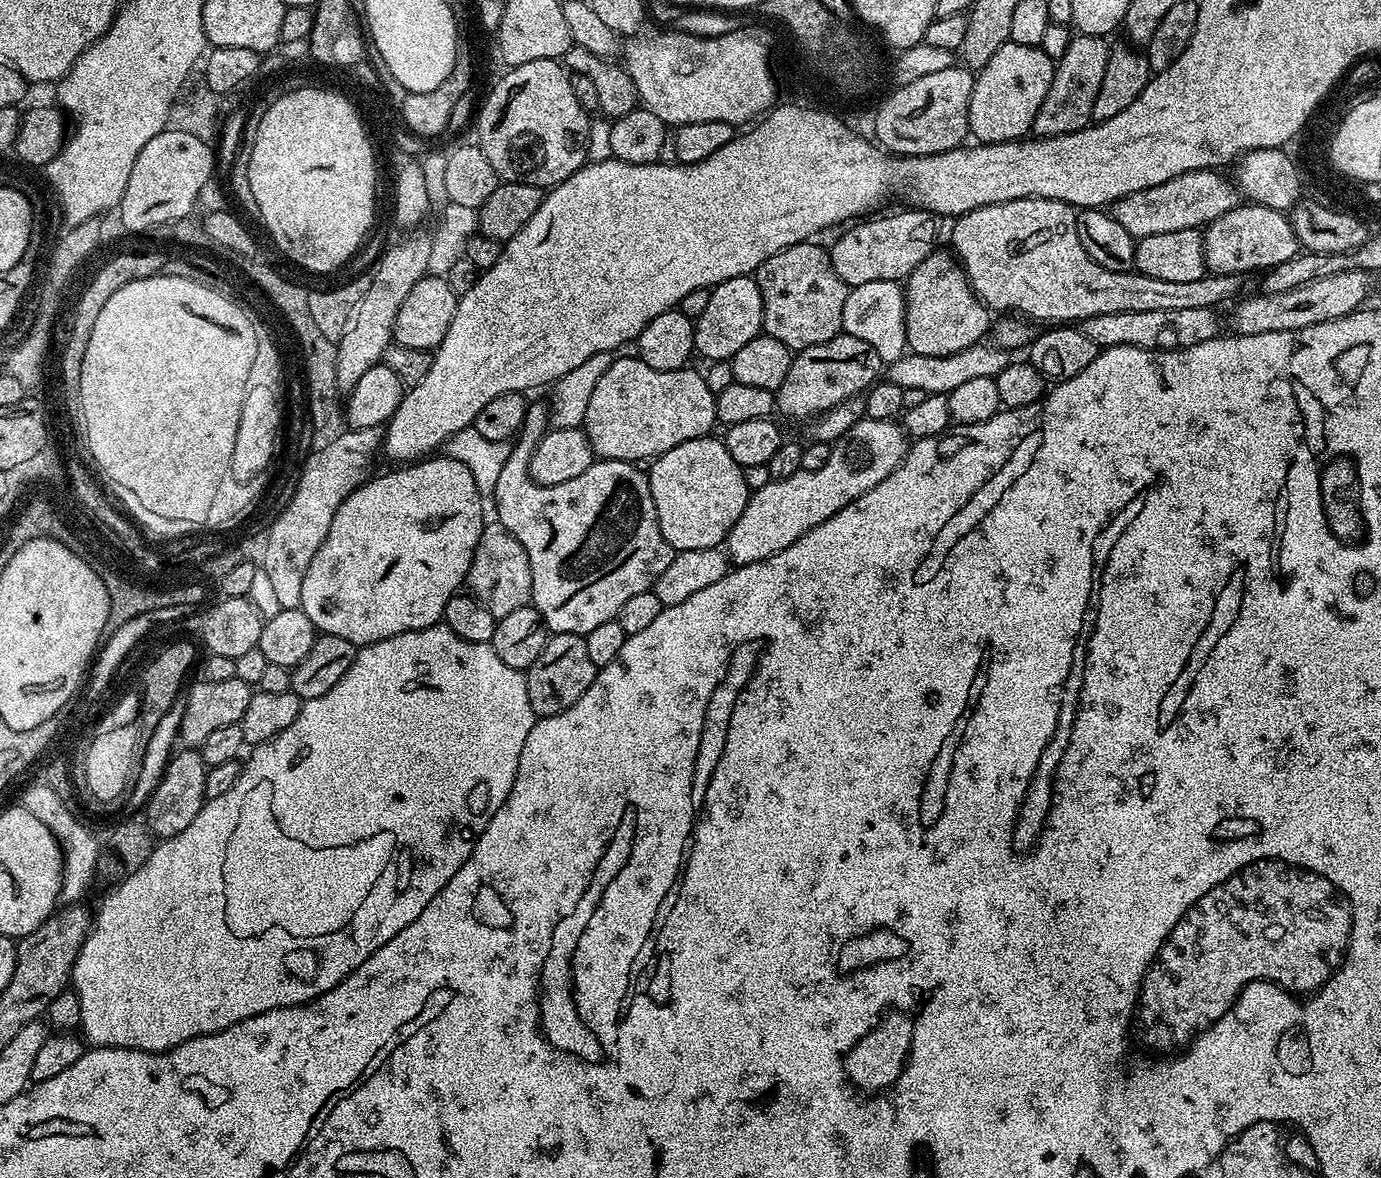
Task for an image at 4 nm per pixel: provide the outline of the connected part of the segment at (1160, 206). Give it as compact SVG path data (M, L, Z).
M1216 170L1187 172L1178 178L1170 178L1170 182L1162 182L1162 186L1150 186L1146 190L1126 194L1111 205L1112 217L1122 222L1122 227L1134 238L1171 234L1174 230L1203 229L1214 222L1214 218L1234 210L1242 200L1235 183L1220 175L1224 174Z

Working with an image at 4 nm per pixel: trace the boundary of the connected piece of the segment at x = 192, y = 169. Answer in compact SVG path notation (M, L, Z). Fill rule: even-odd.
M165 127L163 132L142 146L142 154L138 154L138 162L134 162L135 171L128 195L124 197L124 220L127 220L127 225L123 231L128 234L147 233L163 223L189 217L192 208L197 207L202 186L213 179L212 168L214 172L214 148L209 141Z

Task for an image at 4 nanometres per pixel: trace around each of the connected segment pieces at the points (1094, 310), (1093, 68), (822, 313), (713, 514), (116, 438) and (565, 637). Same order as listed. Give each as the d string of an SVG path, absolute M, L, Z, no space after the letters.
M1014 198L1010 202L998 202L997 204L987 204L978 210L970 210L966 214L955 217L952 228L952 248L957 260L960 261L961 268L968 275L968 281L973 292L976 293L981 304L987 306L996 314L1019 314L1029 321L1037 322L1041 320L1044 326L1072 326L1086 318L1094 318L1094 314L1118 314L1119 312L1129 312L1130 310L1191 310L1193 308L1216 308L1223 300L1228 300L1231 296L1239 297L1240 276L1213 276L1205 274L1195 282L1162 282L1162 278L1150 278L1146 274L1138 271L1115 272L1106 270L1106 266L1098 266L1090 254L1086 254L1086 246L1078 239L1078 226L1076 225L1077 209L1066 202L1058 202L1054 198Z
M1073 35L1070 46L1066 46L1066 54L1062 54L1062 58L1055 61L1056 73L1052 85L1042 106L1038 106L1038 114L1032 123L1033 137L1077 132L1093 123L1094 98L1098 98L1098 86L1102 86L1102 78L1106 74L1110 51L1108 43L1102 36Z
M816 242L790 246L770 258L766 258L766 262L762 262L756 269L754 279L762 294L763 335L778 338L778 342L782 342L782 346L793 350L818 346L818 342L830 342L830 338L841 335L842 306L846 306L849 287L842 282L842 278L838 278L827 247L819 248Z
M709 434L682 442L682 446L674 446L674 450L655 457L650 464L652 469L646 472L662 538L666 538L668 545L676 552L720 548L727 541L728 531L734 522L738 522L746 510L750 489L746 486L744 469L738 462L734 462L734 458L730 458L730 450L726 450L723 439L716 437L715 440L714 437Z
M157 274L145 280L130 281L128 285L122 286L102 307L102 312L94 323L93 332L86 346L85 360L82 362L78 395L81 418L88 439L88 455L91 463L97 464L112 479L113 485L133 488L136 491L135 495L141 496L144 504L149 504L153 512L178 514L187 516L189 520L200 520L203 511L208 511L210 490L218 489L226 468L232 466L244 392L248 388L252 365L258 359L256 350L258 329L234 301L232 296L223 296L216 287L199 284L181 276Z
M565 632L549 635L546 646L542 646L542 654L538 654L526 670L532 713L538 718L562 714L562 710L574 706L574 702L590 690L597 671L594 662L590 662L584 637Z

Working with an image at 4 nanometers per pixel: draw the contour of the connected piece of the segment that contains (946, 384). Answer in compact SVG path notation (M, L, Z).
M981 342L966 350L958 350L945 356L927 356L912 352L887 365L886 380L902 388L922 390L925 394L943 396L962 386L962 382L971 382L974 378L994 378L1006 370L1010 363L1010 352L1007 348L997 348L995 343Z

